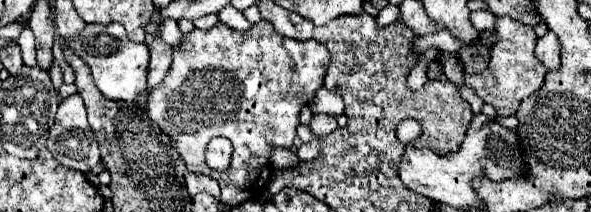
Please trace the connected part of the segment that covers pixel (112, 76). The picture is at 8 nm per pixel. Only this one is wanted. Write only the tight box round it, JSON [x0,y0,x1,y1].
[73,22,149,102]

